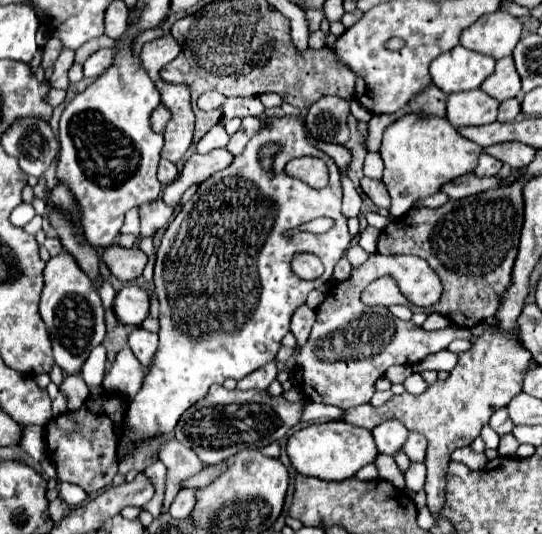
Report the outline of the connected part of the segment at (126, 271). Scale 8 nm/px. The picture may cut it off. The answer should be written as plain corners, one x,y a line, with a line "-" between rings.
111,244
103,252
103,262
119,280
133,282
141,276
147,264
147,254
139,248
123,248
119,244

